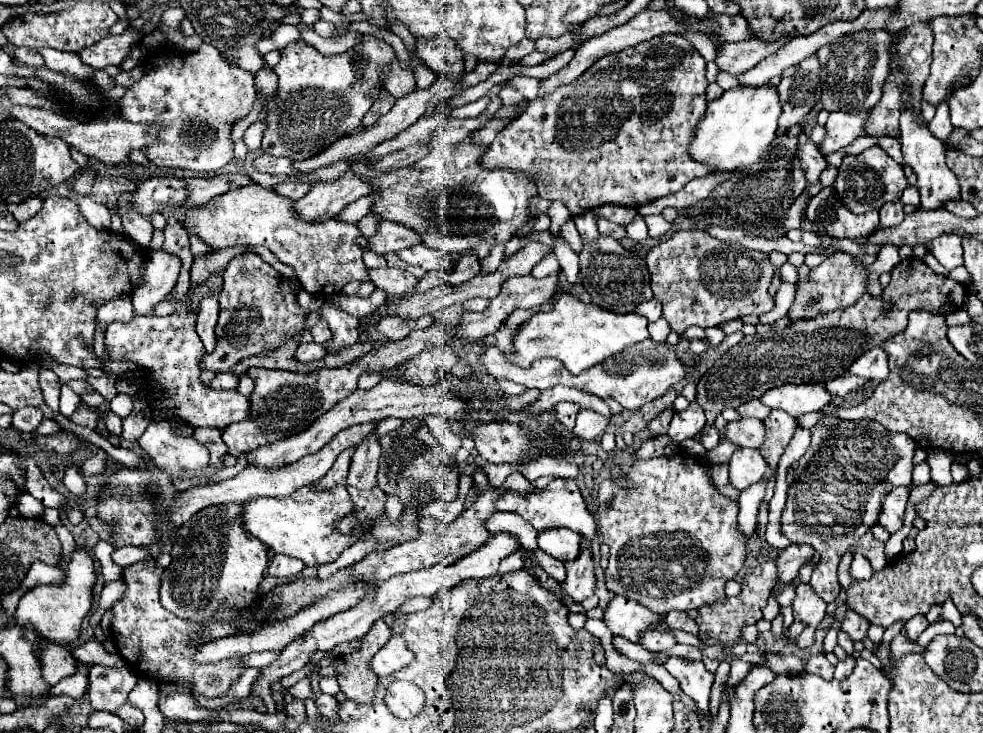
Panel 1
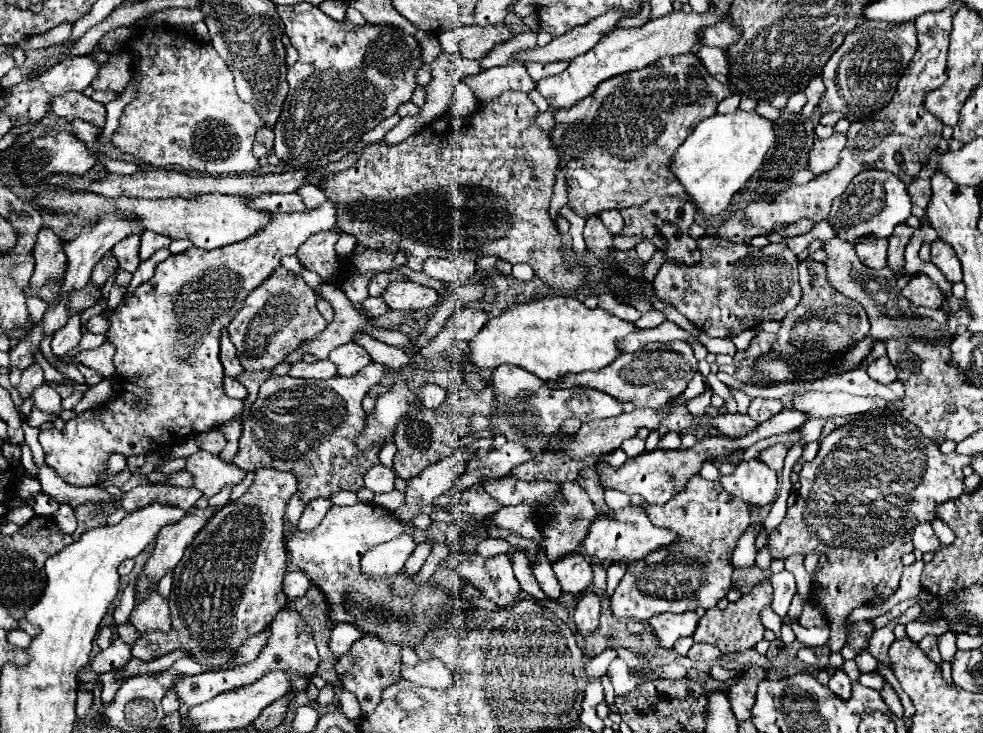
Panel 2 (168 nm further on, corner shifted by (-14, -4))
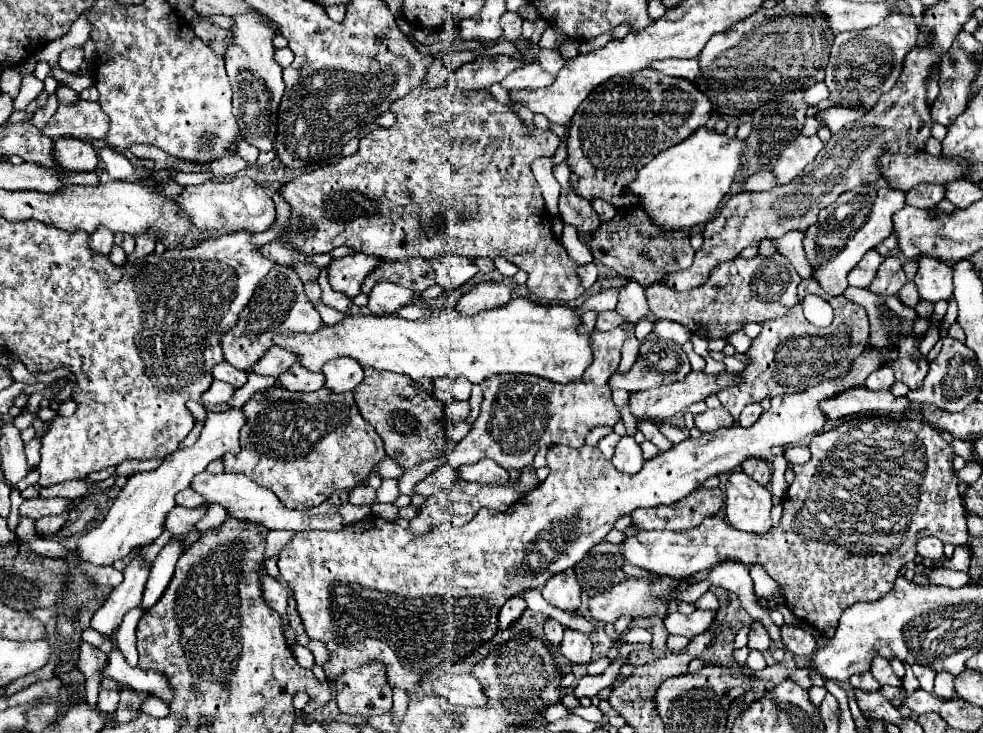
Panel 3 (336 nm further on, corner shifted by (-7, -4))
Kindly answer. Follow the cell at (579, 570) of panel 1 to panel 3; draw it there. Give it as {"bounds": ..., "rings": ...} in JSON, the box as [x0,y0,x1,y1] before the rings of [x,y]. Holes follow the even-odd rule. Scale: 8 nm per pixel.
{"bounds":[561,629,591,663],"rings":[[[565,629],[565,637],[561,641],[561,653],[573,663],[589,663],[591,659],[591,639],[589,635],[575,631],[575,629]]]}

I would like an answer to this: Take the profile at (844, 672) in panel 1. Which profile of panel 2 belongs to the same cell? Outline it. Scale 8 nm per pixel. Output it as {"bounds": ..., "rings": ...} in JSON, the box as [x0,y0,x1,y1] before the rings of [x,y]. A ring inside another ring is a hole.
{"bounds":[860,671,886,691],"rings":[[[874,671],[874,673],[862,673],[862,675],[860,675],[860,683],[862,683],[864,687],[882,691],[884,685],[886,685],[886,679],[884,679],[884,675],[882,675],[880,671]]]}

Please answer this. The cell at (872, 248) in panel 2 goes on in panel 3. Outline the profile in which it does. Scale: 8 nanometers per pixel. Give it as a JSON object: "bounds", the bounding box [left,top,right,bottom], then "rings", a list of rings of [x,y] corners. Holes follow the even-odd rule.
{"bounds":[847,249,883,287],"rings":[[[871,249],[863,255],[863,259],[849,271],[847,275],[847,281],[849,285],[853,287],[869,287],[875,273],[877,273],[877,267],[881,265],[883,261],[883,255],[877,253],[877,249]]]}

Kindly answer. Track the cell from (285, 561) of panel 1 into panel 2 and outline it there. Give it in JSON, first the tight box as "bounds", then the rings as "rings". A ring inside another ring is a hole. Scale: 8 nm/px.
{"bounds":[282,569,310,601],"rings":[[[300,569],[286,573],[284,583],[282,583],[282,591],[288,597],[288,601],[294,601],[294,599],[306,595],[308,587],[310,587],[310,579]]]}

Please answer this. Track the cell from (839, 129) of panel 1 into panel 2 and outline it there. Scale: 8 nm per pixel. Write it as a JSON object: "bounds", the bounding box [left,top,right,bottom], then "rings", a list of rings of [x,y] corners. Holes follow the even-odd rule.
{"bounds":[808,133,846,173],"rings":[[[834,133],[828,139],[820,139],[810,147],[808,153],[808,169],[812,173],[822,173],[826,169],[832,169],[838,163],[838,155],[846,145],[844,133]]]}

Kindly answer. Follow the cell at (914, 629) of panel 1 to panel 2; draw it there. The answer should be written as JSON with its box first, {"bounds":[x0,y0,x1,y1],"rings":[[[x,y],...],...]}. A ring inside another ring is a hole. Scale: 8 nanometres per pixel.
{"bounds":[918,635,942,667],"rings":[[[926,635],[918,647],[926,653],[926,657],[930,657],[930,661],[934,661],[938,667],[942,665],[942,659],[940,659],[940,653],[938,653],[938,637],[936,635]]]}

